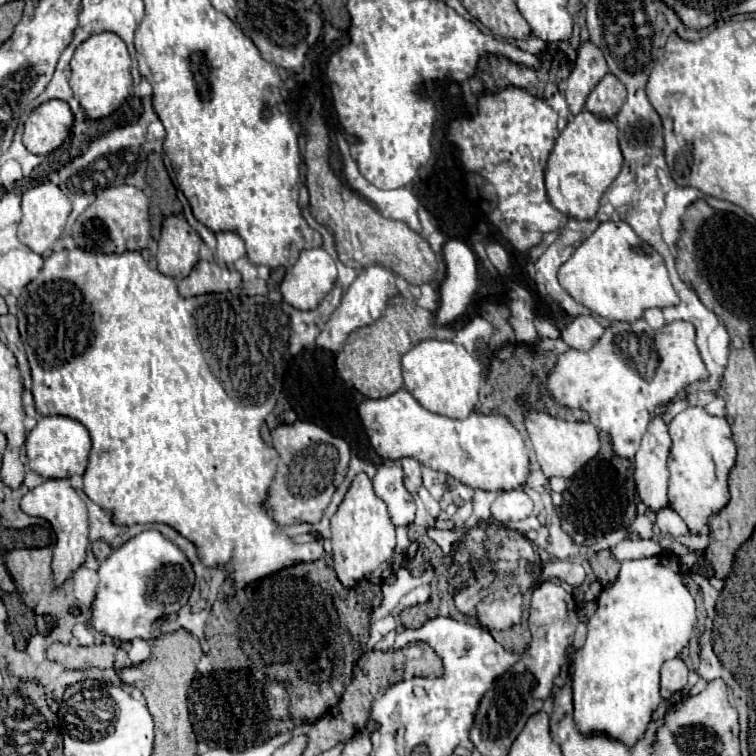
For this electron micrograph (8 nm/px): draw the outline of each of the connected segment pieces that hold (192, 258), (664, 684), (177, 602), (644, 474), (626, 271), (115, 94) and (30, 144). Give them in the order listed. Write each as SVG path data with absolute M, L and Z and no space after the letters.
M182 214L164 218L156 254L158 270L176 280L186 278L200 258L200 244L200 236L194 232L194 228L186 222Z
M680 658L666 660L662 664L662 682L660 682L660 694L662 698L670 698L674 692L680 692L686 686L688 680L688 668Z
M144 530L138 536L130 538L126 544L122 544L118 550L114 550L98 568L98 578L100 580L98 580L96 596L92 602L90 624L96 632L102 632L102 634L116 638L120 642L132 642L136 638L150 640L152 624L160 616L178 612L188 602L188 596L194 586L192 564L188 562L184 552L180 552L180 548L176 548L176 544L166 540L158 530Z
M654 416L636 452L636 490L648 510L658 512L668 506L668 468L666 458L672 438L662 416Z
M622 220L602 222L560 266L558 280L576 302L606 320L634 322L648 308L666 308L680 302L662 256Z
M112 32L94 34L76 48L74 58L70 62L72 66L70 88L88 118L98 120L98 118L110 116L130 96L130 88L132 88L130 64L132 60L124 40L120 40L120 36Z
M48 100L40 104L26 120L24 146L32 154L50 154L72 130L72 110L64 100Z

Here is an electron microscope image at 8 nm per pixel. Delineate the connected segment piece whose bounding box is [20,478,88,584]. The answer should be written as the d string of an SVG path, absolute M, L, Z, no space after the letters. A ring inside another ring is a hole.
M48 478L40 486L28 490L20 502L20 508L26 514L40 516L48 520L56 532L56 550L52 560L52 572L56 576L56 584L62 584L68 576L72 576L80 564L84 564L84 556L88 550L88 514L86 504L80 494L70 486L66 478Z

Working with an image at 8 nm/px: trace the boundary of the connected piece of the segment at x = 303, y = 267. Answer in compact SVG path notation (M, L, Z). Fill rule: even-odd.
M324 248L302 250L298 262L286 272L280 292L294 308L314 310L334 288L336 278L336 262Z

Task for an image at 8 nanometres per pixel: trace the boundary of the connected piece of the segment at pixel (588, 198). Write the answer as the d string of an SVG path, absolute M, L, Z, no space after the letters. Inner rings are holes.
M584 110L576 116L570 118L568 126L560 132L556 146L548 158L548 168L546 168L546 196L550 200L550 204L560 210L562 214L566 214L568 218L574 220L592 220L596 216L596 210L600 206L600 198L602 194L608 190L608 186L614 182L614 178L618 176L620 168L622 168L622 152L618 146L618 128L612 120L600 120L596 118L592 112Z

